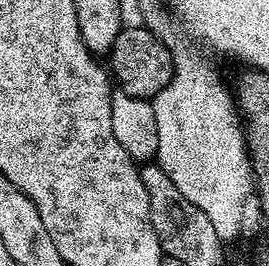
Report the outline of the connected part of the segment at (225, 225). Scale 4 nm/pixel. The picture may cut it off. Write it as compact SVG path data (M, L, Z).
M179 53L174 55L174 59L175 71L169 84L165 84L165 88L161 88L161 92L153 99L158 133L155 154L157 164L163 169L165 176L169 176L179 195L201 212L205 212L220 242L230 244L243 226L247 197L252 197L253 194L251 159L247 157L245 131L241 125L237 103L232 91L223 87L222 80L215 75L215 70L209 63Z

